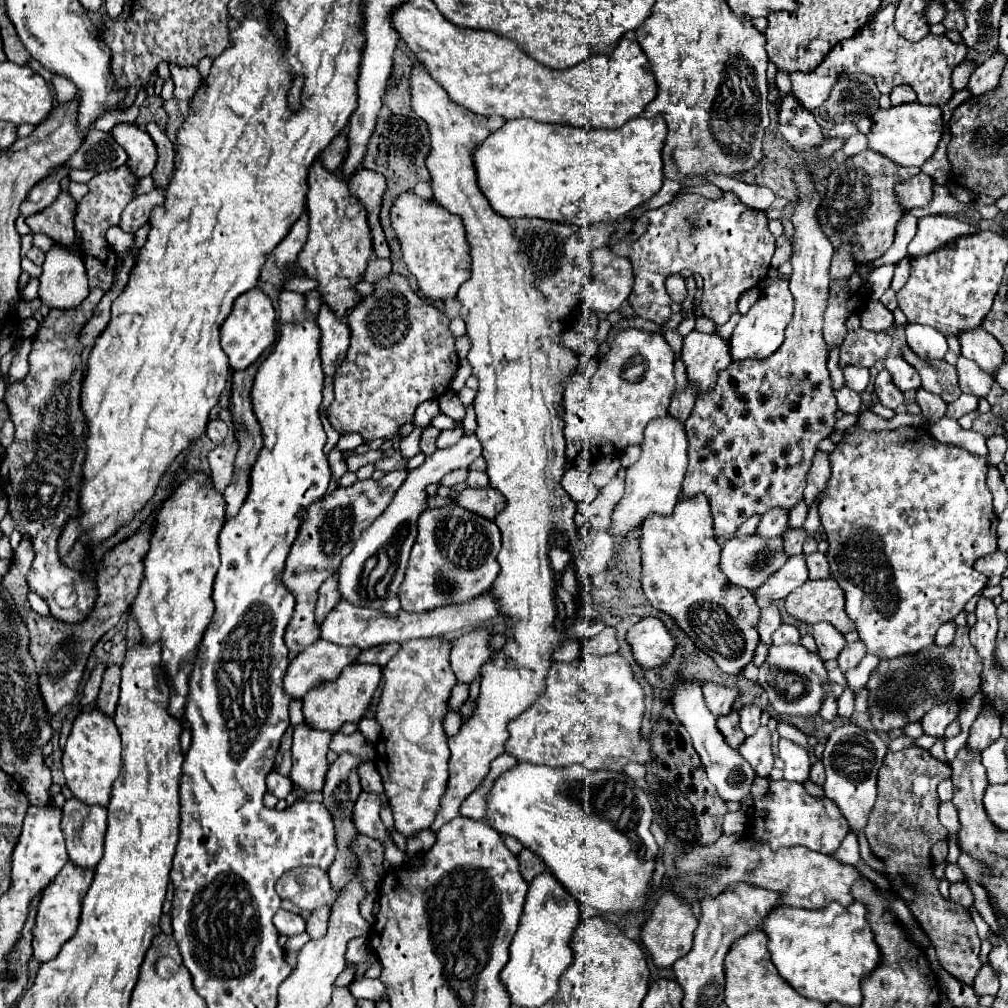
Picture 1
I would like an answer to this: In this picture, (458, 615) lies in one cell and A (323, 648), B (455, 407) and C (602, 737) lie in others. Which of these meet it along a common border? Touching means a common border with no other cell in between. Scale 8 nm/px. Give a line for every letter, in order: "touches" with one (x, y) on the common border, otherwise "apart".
A: touches (339, 645)
B: apart
C: apart

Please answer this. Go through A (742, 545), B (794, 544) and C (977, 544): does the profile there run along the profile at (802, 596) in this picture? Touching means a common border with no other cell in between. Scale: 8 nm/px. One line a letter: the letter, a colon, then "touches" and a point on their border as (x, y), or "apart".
A: apart
B: apart
C: touches (844, 601)

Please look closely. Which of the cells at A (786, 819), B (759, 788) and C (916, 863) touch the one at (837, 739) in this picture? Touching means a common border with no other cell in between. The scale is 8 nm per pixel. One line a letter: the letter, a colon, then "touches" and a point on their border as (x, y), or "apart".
A: touches (838, 810)
B: apart
C: touches (876, 782)

